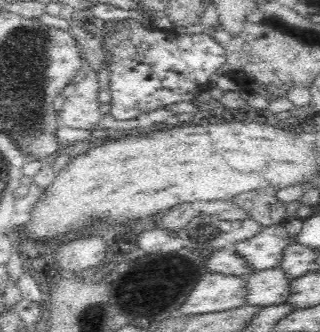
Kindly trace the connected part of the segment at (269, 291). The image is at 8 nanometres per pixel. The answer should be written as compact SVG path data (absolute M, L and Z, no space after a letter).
M280 267L252 273L246 277L246 285L246 305L250 306L264 308L284 304L292 295L292 279L286 278Z

